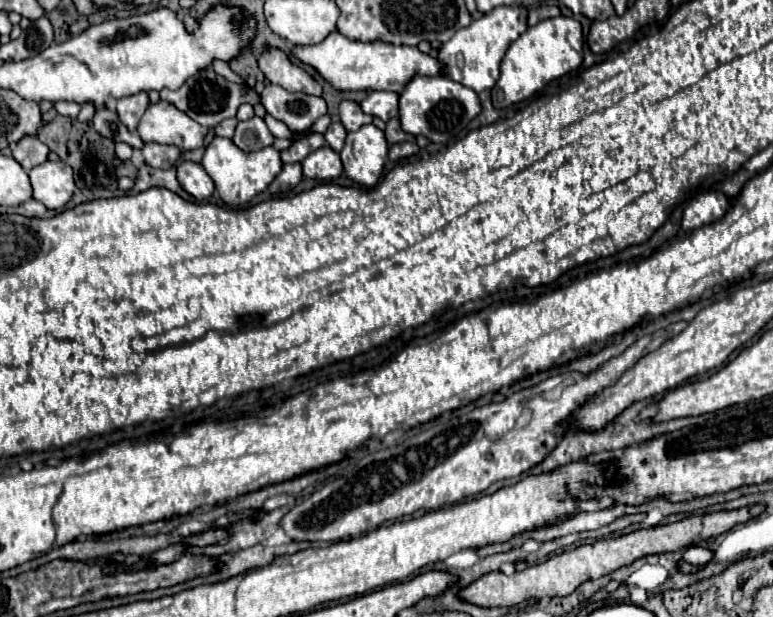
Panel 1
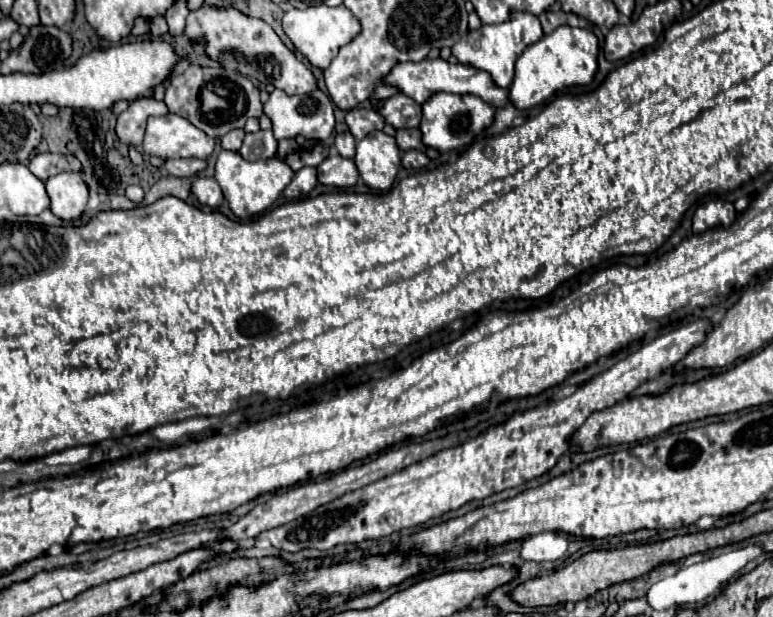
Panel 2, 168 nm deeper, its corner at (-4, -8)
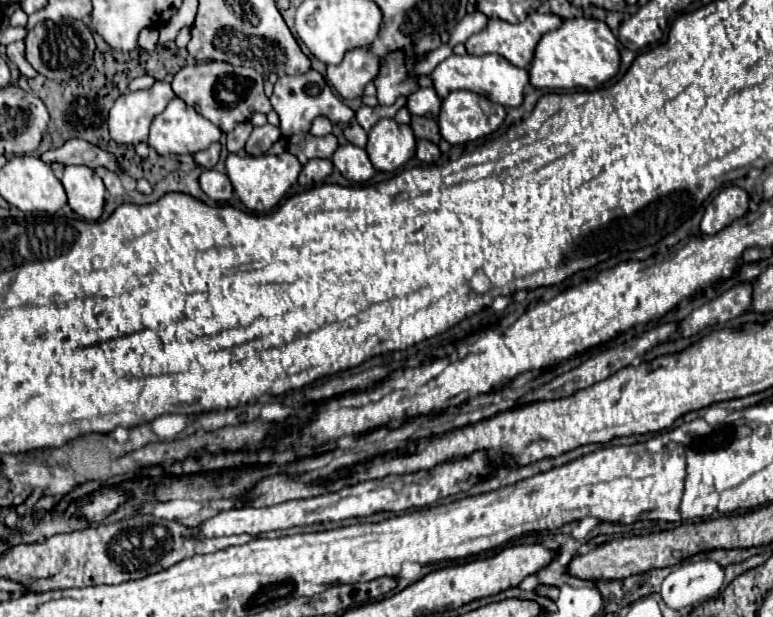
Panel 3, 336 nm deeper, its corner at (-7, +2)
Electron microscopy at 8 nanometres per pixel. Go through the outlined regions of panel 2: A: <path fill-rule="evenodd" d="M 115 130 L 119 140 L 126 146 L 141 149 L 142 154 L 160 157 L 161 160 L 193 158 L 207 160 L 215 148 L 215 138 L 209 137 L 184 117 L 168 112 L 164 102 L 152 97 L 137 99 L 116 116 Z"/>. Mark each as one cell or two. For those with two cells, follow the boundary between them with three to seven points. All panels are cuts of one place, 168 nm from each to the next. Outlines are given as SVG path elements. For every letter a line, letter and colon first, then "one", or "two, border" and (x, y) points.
A: two, border (167, 112), (161, 115), (152, 115), (146, 121), (140, 147)

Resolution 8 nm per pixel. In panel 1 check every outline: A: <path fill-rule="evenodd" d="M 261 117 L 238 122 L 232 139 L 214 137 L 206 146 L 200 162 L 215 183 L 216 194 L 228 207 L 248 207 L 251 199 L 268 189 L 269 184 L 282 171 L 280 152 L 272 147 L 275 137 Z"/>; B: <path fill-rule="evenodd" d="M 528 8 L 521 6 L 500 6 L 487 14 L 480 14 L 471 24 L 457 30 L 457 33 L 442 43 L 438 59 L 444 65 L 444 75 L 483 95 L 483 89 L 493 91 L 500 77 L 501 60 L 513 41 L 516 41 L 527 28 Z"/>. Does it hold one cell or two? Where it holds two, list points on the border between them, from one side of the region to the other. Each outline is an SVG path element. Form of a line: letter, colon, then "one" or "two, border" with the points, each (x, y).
A: two, border (231, 140), (243, 151), (247, 152), (258, 150), (264, 146), (270, 146)
B: one

